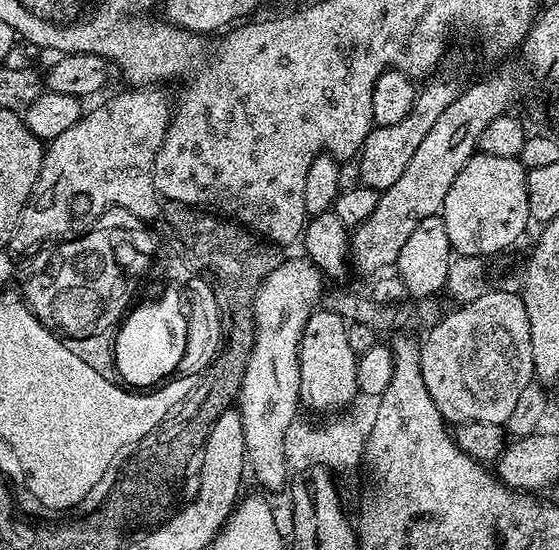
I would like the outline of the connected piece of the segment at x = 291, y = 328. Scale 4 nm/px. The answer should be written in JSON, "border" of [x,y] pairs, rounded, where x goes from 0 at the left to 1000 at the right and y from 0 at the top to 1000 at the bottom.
{"border":[[[551,467],[508,471],[494,484],[453,531],[449,576],[458,596],[458,622],[444,649],[442,676],[426,716],[424,745],[431,755],[438,793],[438,851],[444,867],[453,869],[478,891],[503,889],[517,864],[512,836],[508,793],[513,776],[531,762],[535,727],[542,724],[544,687],[538,680],[538,622],[549,604],[553,580],[578,531],[580,500]]]}

